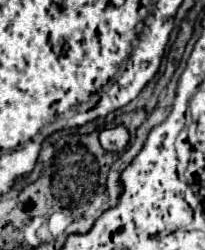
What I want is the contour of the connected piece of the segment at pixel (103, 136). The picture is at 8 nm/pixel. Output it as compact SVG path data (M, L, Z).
M114 125L114 127L108 127L108 129L102 129L98 133L98 139L102 143L102 147L106 151L122 151L128 143L128 129L124 125Z

